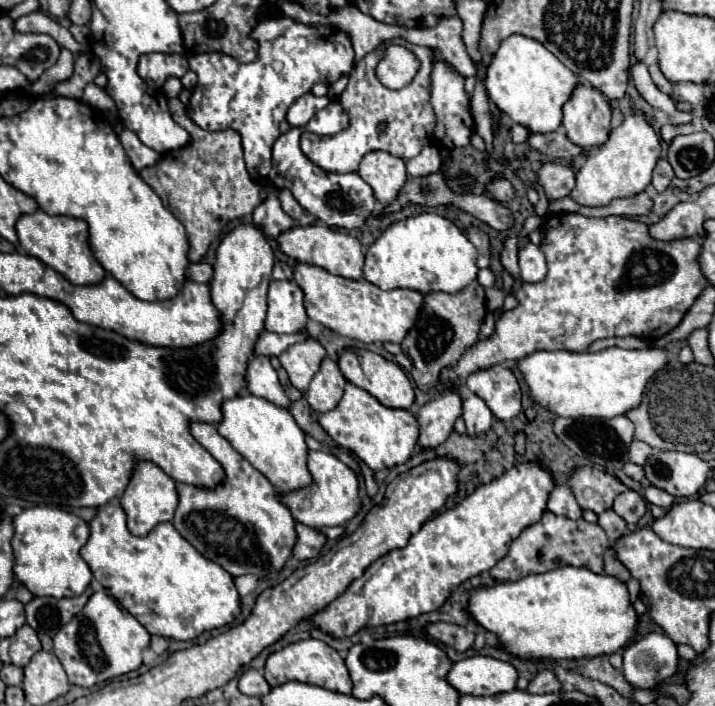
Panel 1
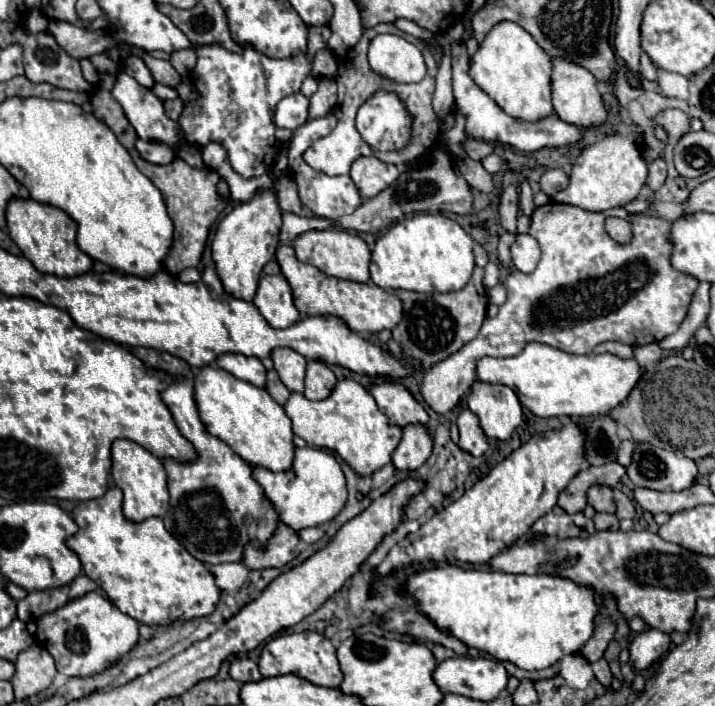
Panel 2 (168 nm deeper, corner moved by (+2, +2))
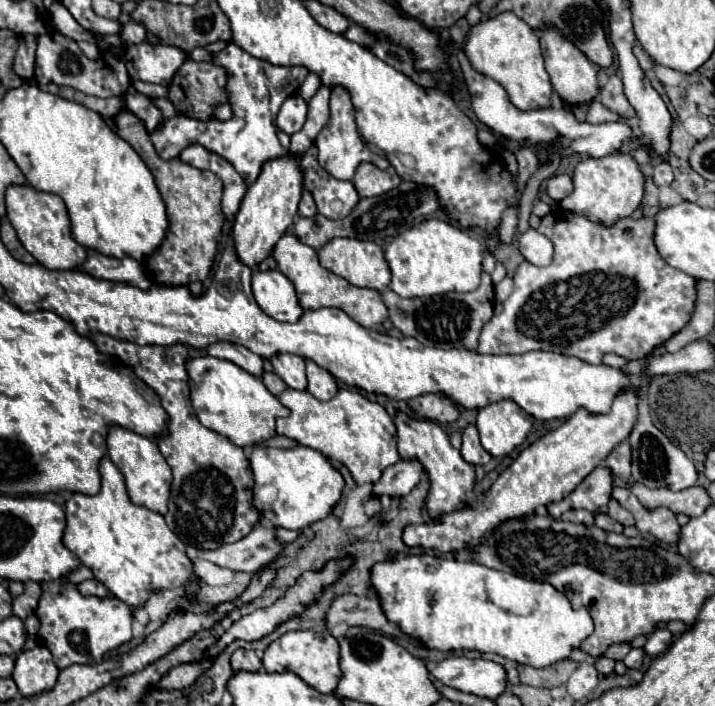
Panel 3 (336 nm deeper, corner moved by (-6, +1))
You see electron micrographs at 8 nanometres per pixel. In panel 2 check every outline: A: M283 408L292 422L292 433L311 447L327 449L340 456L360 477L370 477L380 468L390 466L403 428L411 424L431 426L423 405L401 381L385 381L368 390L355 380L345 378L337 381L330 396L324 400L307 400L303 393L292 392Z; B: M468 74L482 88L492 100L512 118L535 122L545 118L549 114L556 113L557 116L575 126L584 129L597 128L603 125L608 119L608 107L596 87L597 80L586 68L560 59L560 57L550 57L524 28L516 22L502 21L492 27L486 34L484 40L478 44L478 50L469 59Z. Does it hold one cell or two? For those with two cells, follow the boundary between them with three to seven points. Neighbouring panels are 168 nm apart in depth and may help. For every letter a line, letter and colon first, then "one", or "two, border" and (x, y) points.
A: two, border (369, 390), (375, 404), (387, 418), (388, 422), (402, 429)
B: two, border (551, 57), (549, 80), (553, 112)

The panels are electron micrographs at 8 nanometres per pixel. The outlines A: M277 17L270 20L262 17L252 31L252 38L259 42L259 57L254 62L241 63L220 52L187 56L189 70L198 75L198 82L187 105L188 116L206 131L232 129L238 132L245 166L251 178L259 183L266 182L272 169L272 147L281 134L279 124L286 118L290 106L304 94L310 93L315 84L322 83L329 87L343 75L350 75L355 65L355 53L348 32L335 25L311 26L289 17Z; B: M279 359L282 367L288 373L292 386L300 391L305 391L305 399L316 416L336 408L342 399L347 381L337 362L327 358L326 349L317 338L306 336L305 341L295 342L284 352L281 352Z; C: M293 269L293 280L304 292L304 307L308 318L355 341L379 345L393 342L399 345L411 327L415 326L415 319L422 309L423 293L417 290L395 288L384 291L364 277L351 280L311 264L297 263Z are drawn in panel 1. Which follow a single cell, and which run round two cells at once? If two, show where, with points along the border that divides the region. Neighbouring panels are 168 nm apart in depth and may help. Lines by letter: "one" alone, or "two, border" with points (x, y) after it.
A: one
B: two, border (326, 358), (320, 363), (305, 391)
C: one

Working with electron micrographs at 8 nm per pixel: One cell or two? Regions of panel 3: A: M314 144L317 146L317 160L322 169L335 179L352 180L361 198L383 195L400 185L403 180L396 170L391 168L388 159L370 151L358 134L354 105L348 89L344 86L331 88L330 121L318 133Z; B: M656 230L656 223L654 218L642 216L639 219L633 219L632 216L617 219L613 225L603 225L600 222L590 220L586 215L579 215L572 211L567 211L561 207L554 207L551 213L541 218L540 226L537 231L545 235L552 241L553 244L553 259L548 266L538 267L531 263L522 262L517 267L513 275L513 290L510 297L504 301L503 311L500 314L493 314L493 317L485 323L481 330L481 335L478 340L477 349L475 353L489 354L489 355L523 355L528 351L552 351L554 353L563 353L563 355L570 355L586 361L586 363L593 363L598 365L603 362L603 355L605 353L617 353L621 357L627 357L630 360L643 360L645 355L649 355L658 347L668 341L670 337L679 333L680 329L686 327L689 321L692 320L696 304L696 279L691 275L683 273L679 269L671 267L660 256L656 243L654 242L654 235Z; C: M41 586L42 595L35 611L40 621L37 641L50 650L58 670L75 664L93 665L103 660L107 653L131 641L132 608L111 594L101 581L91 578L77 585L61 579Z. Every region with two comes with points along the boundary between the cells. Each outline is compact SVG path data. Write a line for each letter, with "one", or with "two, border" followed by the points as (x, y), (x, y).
A: two, border (390, 168), (382, 169), (373, 162), (363, 161), (355, 169), (352, 179)
B: one
C: two, border (76, 584), (75, 586), (81, 594), (102, 597), (110, 593)

